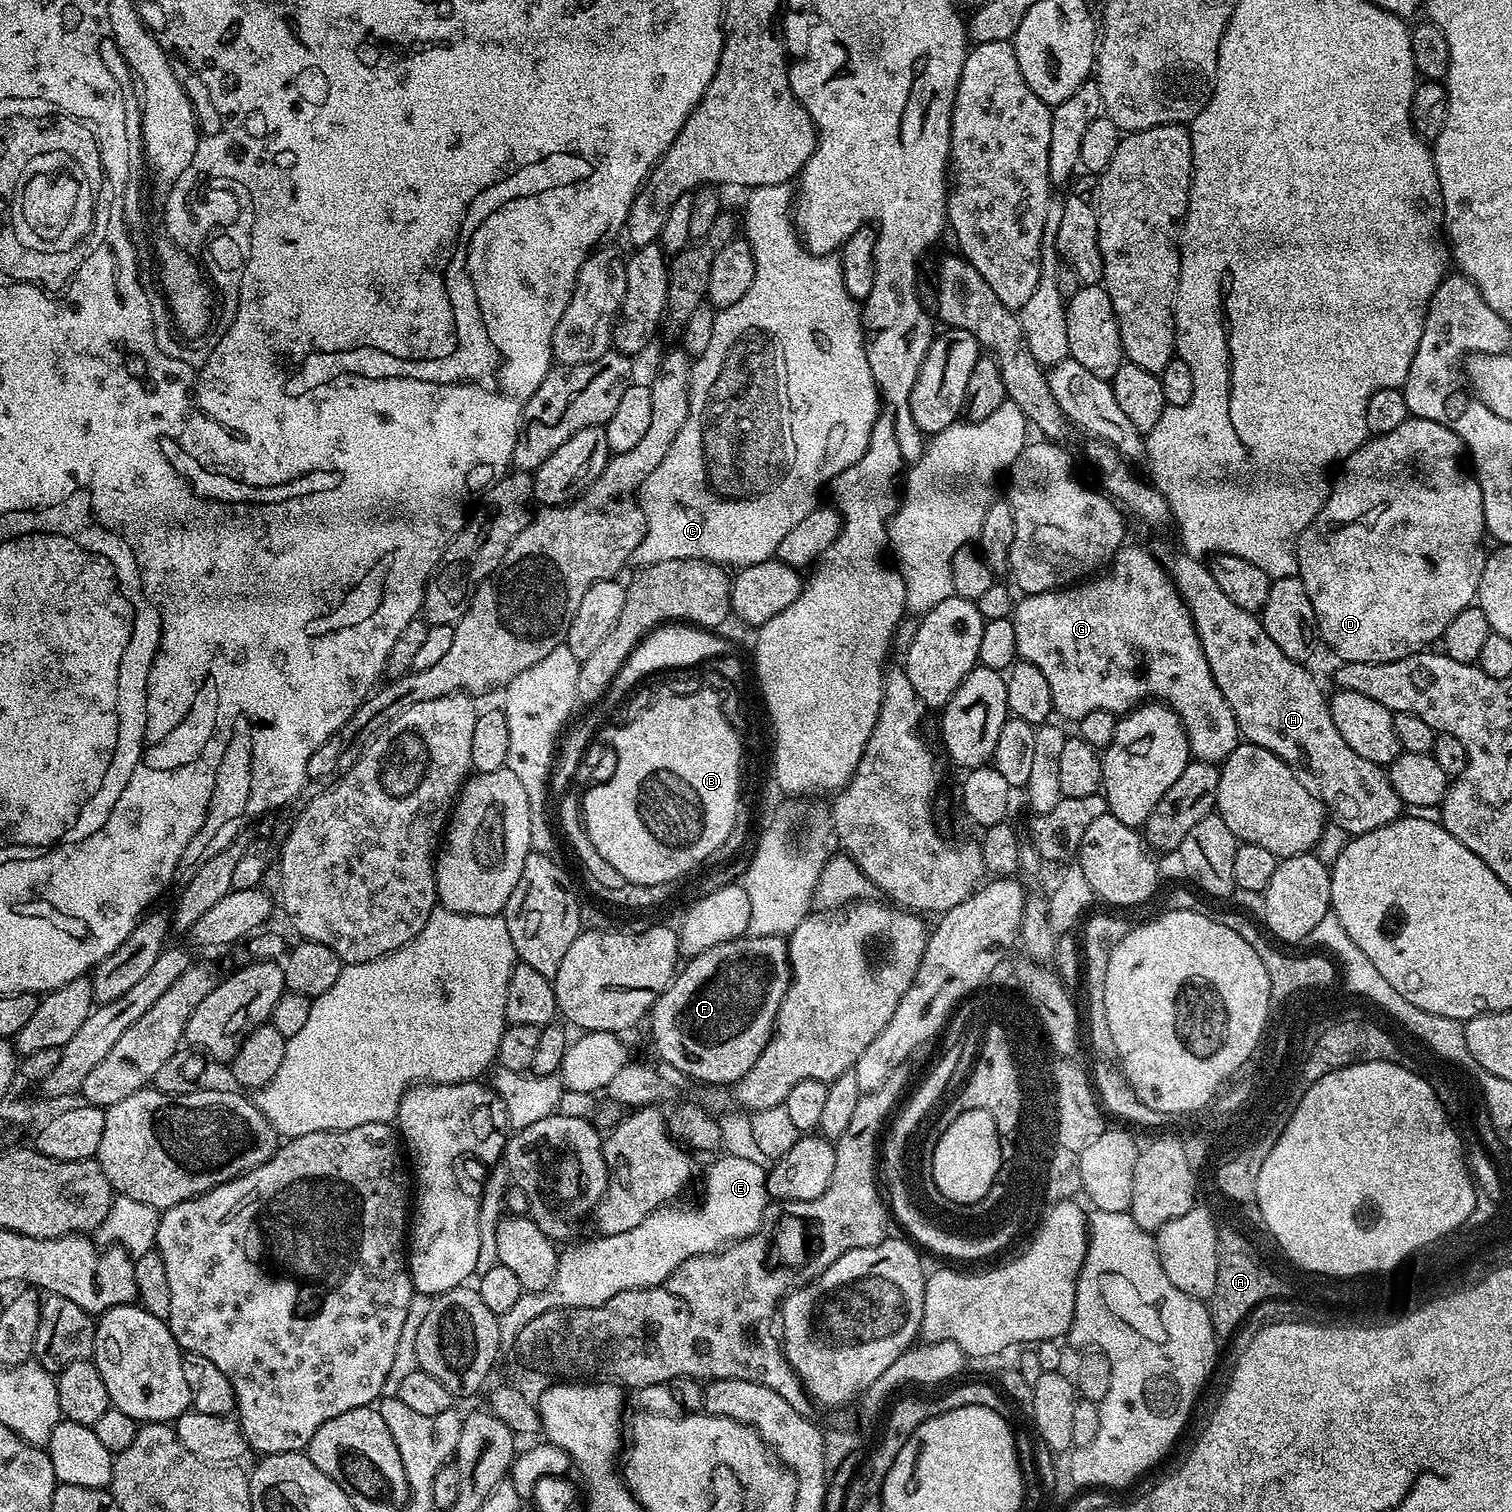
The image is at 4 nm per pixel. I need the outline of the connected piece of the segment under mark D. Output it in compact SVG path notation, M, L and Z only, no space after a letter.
M1412 416L1406 422L1402 422L1402 426L1394 426L1394 430L1390 430L1388 434L1382 434L1381 436L1373 436L1364 441L1364 444L1358 449L1354 450L1354 454L1350 454L1339 465L1338 471L1335 473L1334 479L1331 481L1328 497L1324 499L1324 505L1319 514L1314 518L1314 522L1310 522L1310 526L1306 526L1306 530L1300 535L1300 541L1296 544L1296 561L1298 562L1299 577L1302 583L1306 586L1306 594L1310 594L1310 602L1314 606L1314 618L1316 619L1316 631L1319 639L1328 643L1328 648L1336 656L1341 656L1339 659L1344 662L1362 662L1363 664L1377 664L1378 662L1394 662L1398 658L1406 658L1407 656L1413 656L1415 652L1423 652L1429 646L1443 637L1444 631L1448 623L1454 618L1454 614L1458 614L1464 608L1473 607L1474 601L1477 599L1480 590L1480 579L1482 578L1482 570L1484 569L1484 561L1486 559L1486 551L1480 543L1486 540L1486 529L1484 527L1484 507L1482 506L1482 490L1480 489L1480 483L1474 479L1464 464L1460 461L1460 455L1465 455L1466 449L1460 442L1460 436L1456 433L1455 427L1448 424L1439 424L1433 420L1427 420L1426 418L1418 418Z

